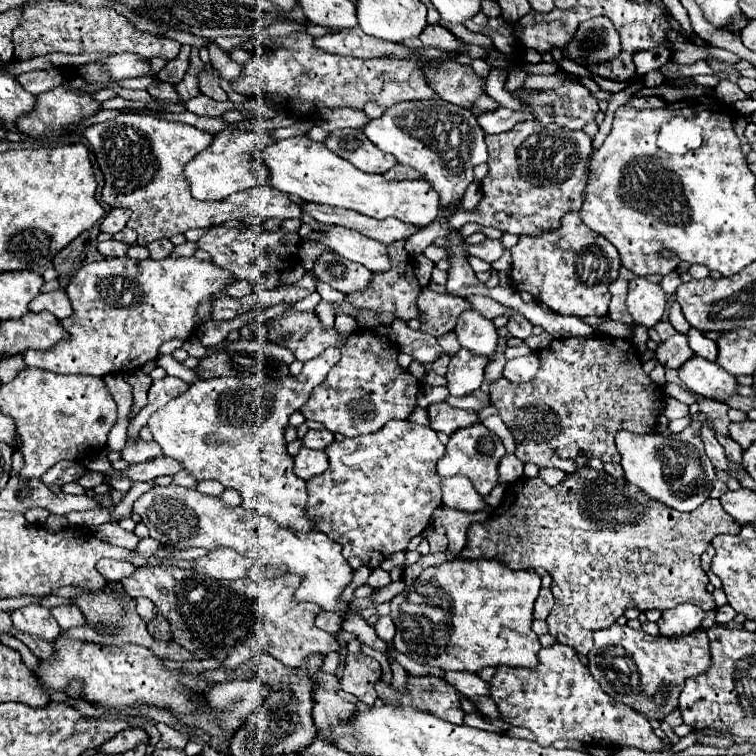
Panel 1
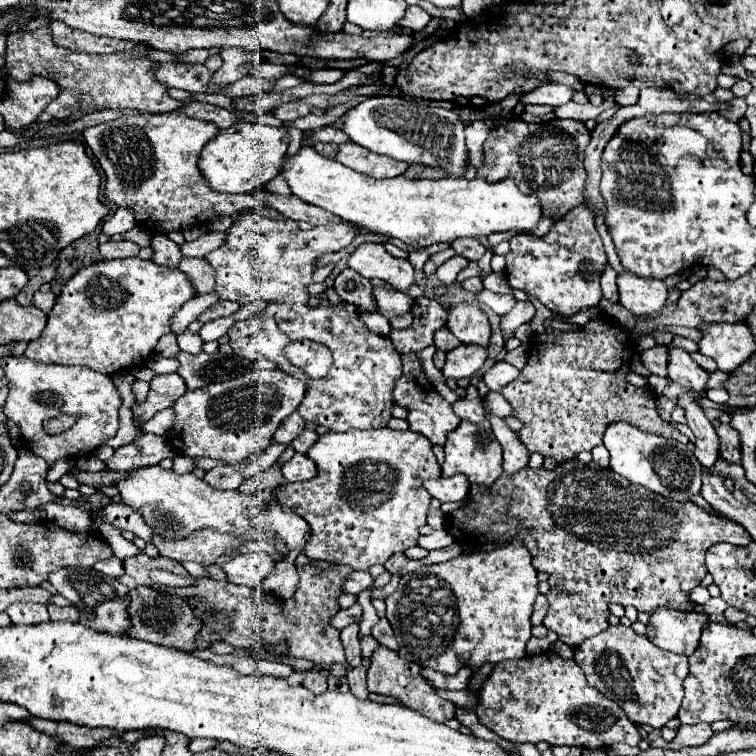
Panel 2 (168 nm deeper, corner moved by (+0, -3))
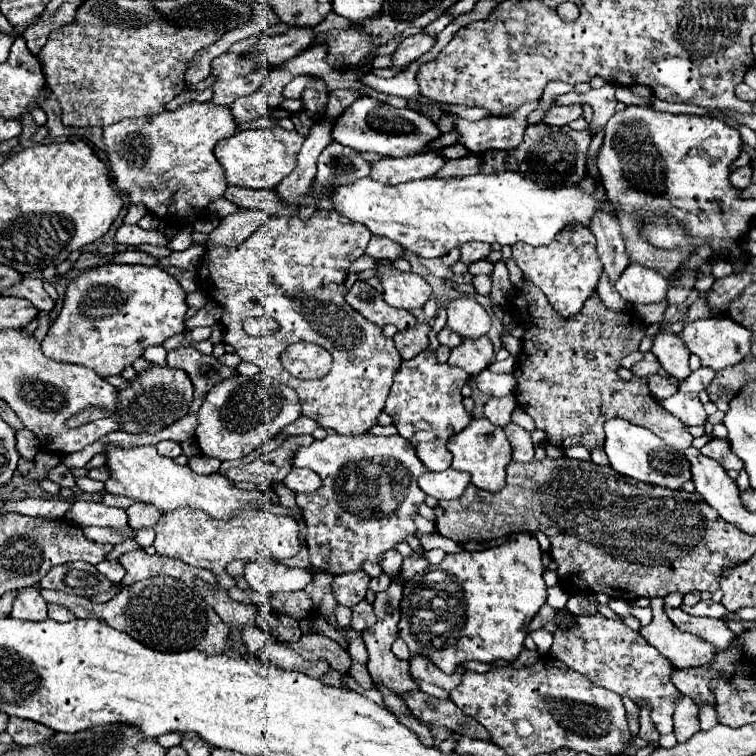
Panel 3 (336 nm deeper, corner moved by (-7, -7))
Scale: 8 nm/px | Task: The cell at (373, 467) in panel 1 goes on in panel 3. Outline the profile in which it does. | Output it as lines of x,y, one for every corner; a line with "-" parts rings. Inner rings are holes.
327,436
323,440
315,440
311,446
299,446
293,454
295,468
311,468
323,480
323,486
311,494
297,494
297,506
303,512
303,520
307,524
307,548
311,566
327,570
329,574
345,574
361,570
365,560
379,562
381,554
393,548
397,542
403,542
409,534
415,534
415,524
411,520
417,514
417,504
425,500
425,492
417,486
417,476
427,472
427,468
417,460
413,446
407,444
401,436

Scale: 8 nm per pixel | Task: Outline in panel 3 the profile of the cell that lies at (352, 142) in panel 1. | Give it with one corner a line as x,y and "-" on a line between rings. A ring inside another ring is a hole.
425,152
417,156
407,156
407,158
385,158
375,164
371,164
371,178
395,186
411,180
423,180
435,176
441,166
445,164
445,158
439,156
437,152

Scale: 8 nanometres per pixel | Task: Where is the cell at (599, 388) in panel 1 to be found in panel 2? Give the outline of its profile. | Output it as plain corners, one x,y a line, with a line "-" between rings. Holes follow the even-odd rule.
598,318
588,322
582,332
556,332
546,330
542,336
530,340
530,358
522,368
522,374
514,384
508,384
500,390
500,394
510,402
514,416
522,422
518,430
520,442
528,448
530,454
540,452
544,458
552,456
556,464
574,460
582,450
592,450
602,444
602,436
612,422
624,420
636,428
644,428
650,434
660,434
664,438
674,438
678,442
688,442
684,434
674,430
668,422
658,416
656,410
656,394
650,388
632,386
626,376
630,372
630,356
634,350
634,342
628,336
626,328
618,328
606,318

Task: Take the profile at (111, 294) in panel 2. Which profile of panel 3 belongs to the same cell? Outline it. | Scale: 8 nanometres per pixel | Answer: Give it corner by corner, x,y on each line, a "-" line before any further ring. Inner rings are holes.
105,264
69,282
67,300
41,342
43,354
57,362
81,364
99,376
121,374
147,346
159,346
185,328
185,292
159,266

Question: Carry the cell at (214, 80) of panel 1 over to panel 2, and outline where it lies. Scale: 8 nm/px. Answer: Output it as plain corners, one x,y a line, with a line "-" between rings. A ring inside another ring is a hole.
228,48
228,50
222,50
220,56
224,58
224,66
220,70
214,72
212,76
212,82
218,86
224,86
224,84
230,84
238,78
244,78
250,74
252,66
256,62
260,62
260,54
258,52
252,52
252,50
240,50
240,48

